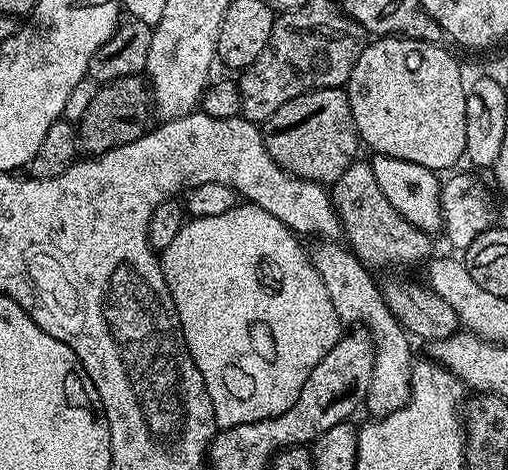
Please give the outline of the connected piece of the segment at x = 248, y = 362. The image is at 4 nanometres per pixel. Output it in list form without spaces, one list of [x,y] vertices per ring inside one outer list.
[[[238,203],[231,211],[223,215],[210,217],[194,217],[186,220],[185,225],[175,235],[171,247],[160,254],[161,270],[165,276],[167,287],[171,291],[171,299],[175,303],[175,311],[179,315],[179,323],[183,331],[183,339],[189,348],[195,367],[199,367],[199,375],[203,375],[203,383],[207,387],[207,395],[211,399],[213,420],[220,428],[230,429],[239,423],[255,423],[263,419],[271,419],[283,415],[296,403],[303,391],[303,383],[307,383],[307,375],[315,371],[315,367],[335,347],[335,343],[343,336],[341,320],[335,315],[335,307],[331,307],[331,295],[327,295],[327,287],[323,287],[323,279],[315,271],[310,254],[301,250],[298,234],[288,229],[271,211],[263,211],[263,207]]]

